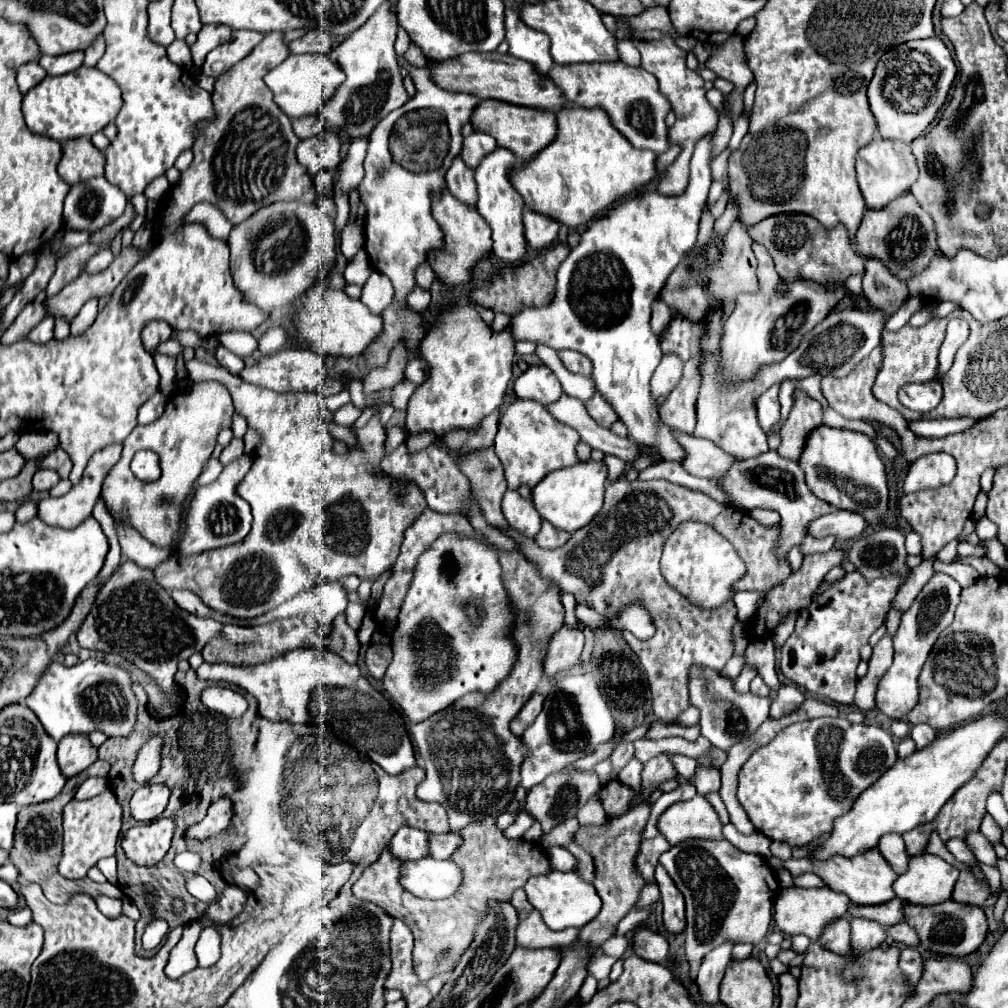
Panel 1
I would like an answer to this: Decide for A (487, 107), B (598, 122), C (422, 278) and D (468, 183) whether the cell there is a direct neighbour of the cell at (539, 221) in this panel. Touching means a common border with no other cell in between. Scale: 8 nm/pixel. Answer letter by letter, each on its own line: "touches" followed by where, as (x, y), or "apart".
A: apart
B: touches (544, 214)
C: apart
D: apart

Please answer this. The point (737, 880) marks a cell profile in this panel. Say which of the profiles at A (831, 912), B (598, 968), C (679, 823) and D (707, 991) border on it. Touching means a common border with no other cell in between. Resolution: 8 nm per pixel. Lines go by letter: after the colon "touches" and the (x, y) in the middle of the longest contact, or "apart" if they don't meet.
A: touches (776, 897)
B: apart
C: touches (697, 838)
D: touches (710, 951)

